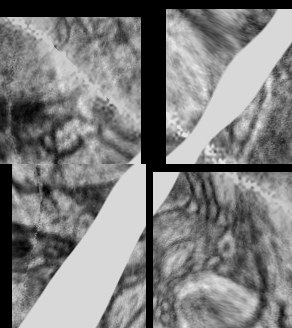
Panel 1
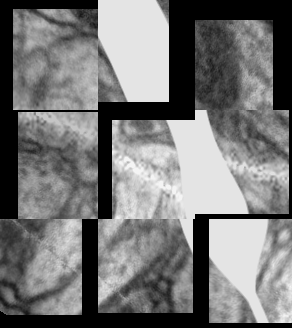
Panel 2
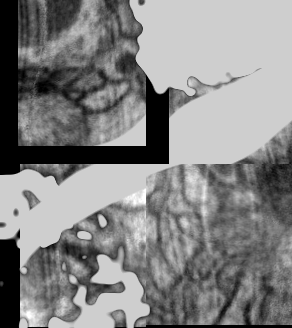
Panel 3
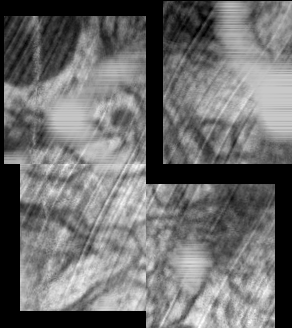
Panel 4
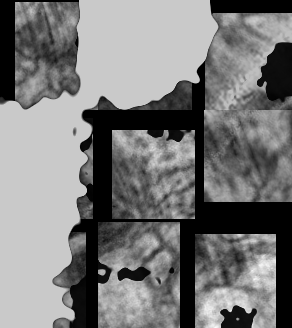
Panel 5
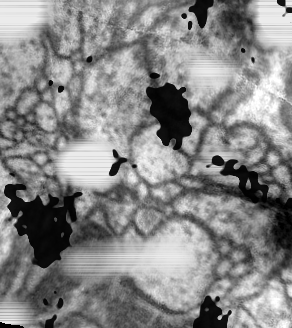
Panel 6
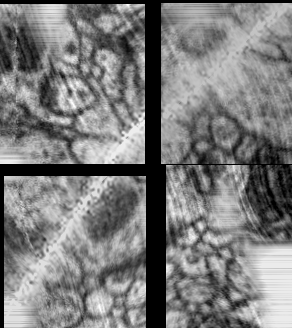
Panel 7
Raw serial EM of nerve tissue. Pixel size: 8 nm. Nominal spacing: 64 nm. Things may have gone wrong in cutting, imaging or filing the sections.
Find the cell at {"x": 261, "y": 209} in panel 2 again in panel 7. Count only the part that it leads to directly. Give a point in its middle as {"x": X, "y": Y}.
{"x": 137, "y": 294}

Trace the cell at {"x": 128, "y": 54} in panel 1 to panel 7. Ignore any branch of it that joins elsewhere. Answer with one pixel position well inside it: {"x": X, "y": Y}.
{"x": 273, "y": 99}

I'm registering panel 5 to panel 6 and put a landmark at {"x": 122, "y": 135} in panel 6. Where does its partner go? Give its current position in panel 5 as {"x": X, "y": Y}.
{"x": 254, "y": 285}

